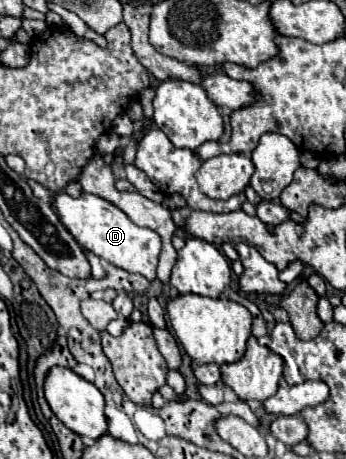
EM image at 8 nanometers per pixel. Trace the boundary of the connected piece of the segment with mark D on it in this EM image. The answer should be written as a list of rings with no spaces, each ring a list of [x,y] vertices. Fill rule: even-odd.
[[[57,193],[53,197],[53,209],[59,215],[59,221],[65,225],[65,229],[77,239],[77,243],[95,253],[97,257],[109,261],[115,267],[121,267],[129,273],[141,273],[149,281],[155,279],[157,271],[157,259],[161,253],[161,237],[147,227],[135,225],[121,209],[117,209],[113,203],[91,195],[81,193],[79,197],[71,197],[65,193]]]

